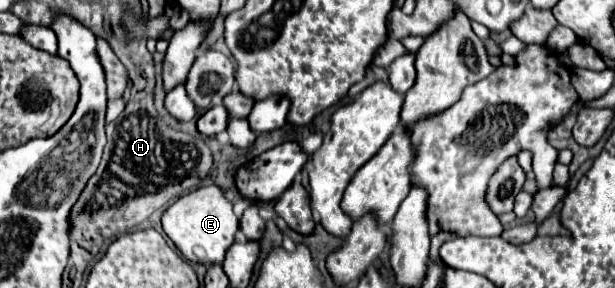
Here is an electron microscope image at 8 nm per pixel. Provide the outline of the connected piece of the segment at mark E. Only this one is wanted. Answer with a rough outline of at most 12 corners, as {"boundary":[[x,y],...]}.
{"boundary":[[211,184],[181,196],[163,230],[187,260],[223,262],[239,218]]}

